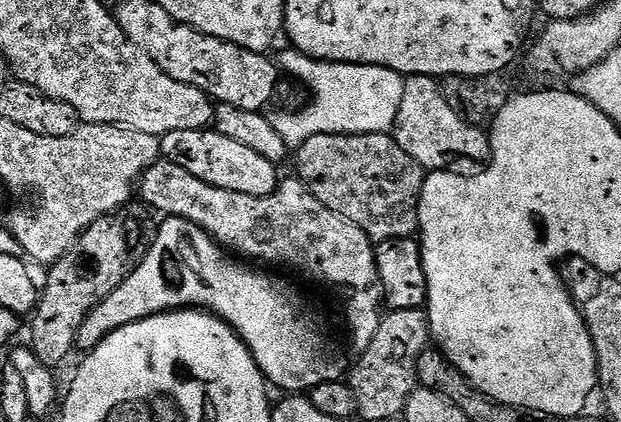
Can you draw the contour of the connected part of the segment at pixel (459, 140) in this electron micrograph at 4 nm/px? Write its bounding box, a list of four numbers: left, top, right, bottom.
[393,76,491,170]

